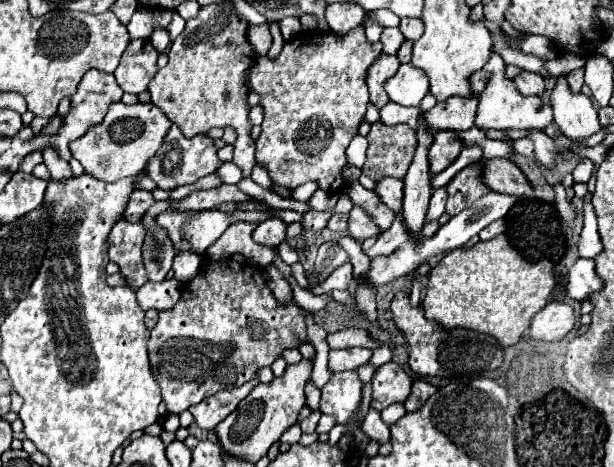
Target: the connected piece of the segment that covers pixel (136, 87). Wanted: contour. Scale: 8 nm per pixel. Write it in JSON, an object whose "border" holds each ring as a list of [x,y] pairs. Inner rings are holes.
{"border":[[[132,40],[122,54],[120,66],[114,72],[118,86],[130,94],[144,92],[154,74],[158,72],[156,60],[158,52],[150,44],[150,40]]]}

